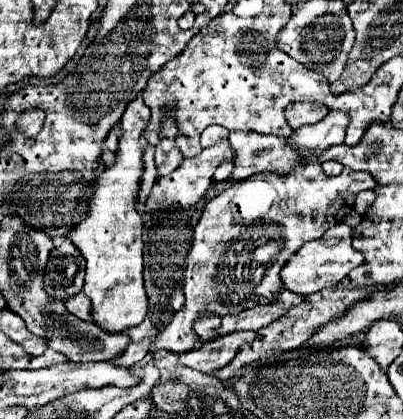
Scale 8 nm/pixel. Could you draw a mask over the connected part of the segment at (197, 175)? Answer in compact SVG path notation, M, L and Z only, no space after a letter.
M222 141L222 143L216 143L216 145L208 147L208 149L202 149L202 153L198 153L198 155L192 157L192 159L184 159L182 165L180 165L174 173L170 173L170 175L166 175L166 177L160 177L160 179L154 183L150 195L148 195L148 199L146 199L146 203L144 203L146 213L152 215L152 213L158 213L158 211L162 211L162 209L166 209L166 207L172 207L172 205L178 205L178 207L182 207L182 209L188 209L188 207L196 205L196 203L204 197L204 193L208 191L208 187L210 187L210 183L212 183L212 175L214 175L212 171L214 171L222 161L232 161L232 157L234 157L234 155L232 155L230 143L228 143L228 141Z

